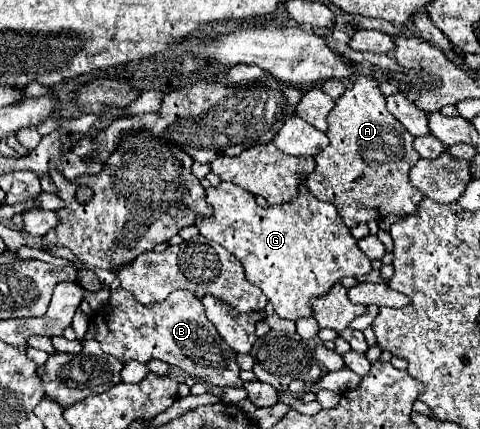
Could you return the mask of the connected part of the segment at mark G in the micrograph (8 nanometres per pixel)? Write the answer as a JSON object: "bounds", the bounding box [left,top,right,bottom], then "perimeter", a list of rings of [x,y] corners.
{"bounds":[195,183,371,319],"perimeter":[[[235,183],[209,187],[207,201],[215,213],[199,219],[195,227],[203,237],[217,241],[243,263],[247,281],[267,295],[275,313],[283,319],[311,317],[309,301],[313,297],[325,295],[345,275],[361,277],[371,271],[371,261],[359,251],[335,205],[313,197],[305,185],[299,187],[295,201],[269,205],[267,209],[259,207],[255,195]]]}

